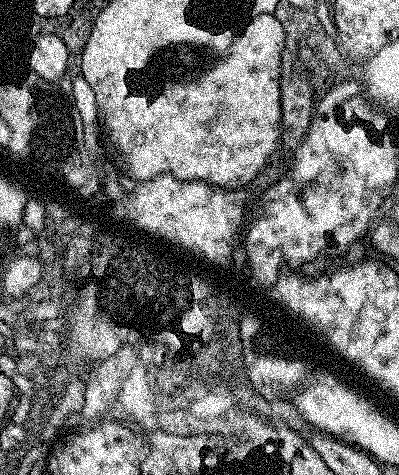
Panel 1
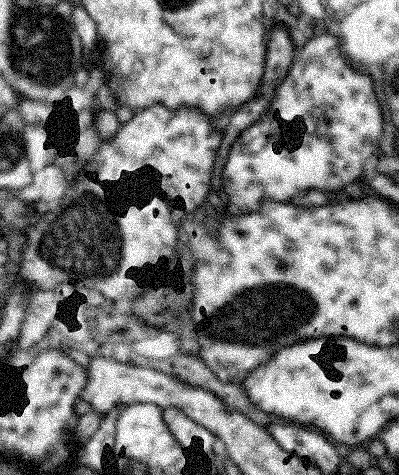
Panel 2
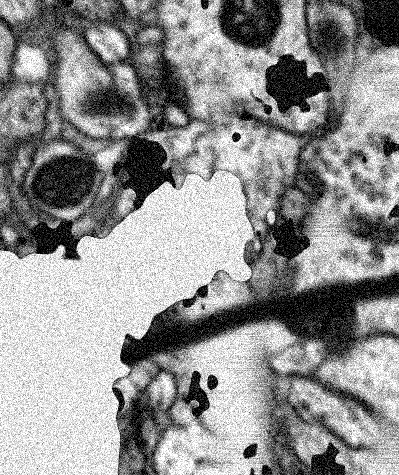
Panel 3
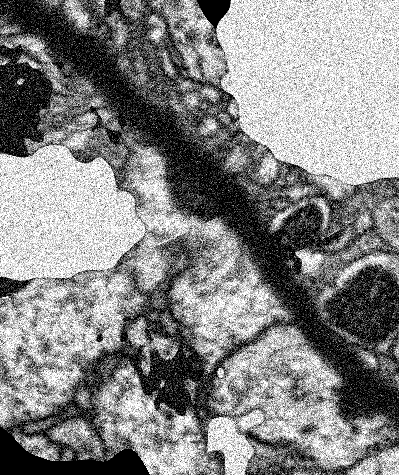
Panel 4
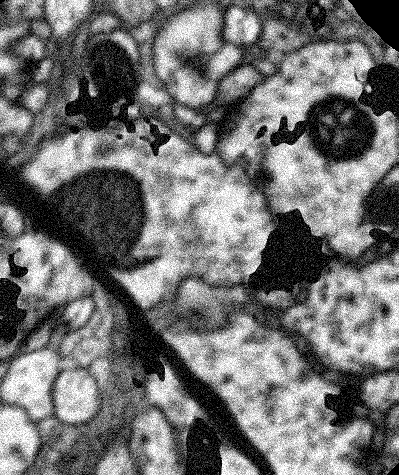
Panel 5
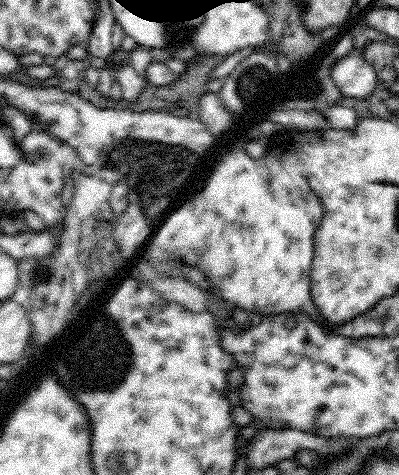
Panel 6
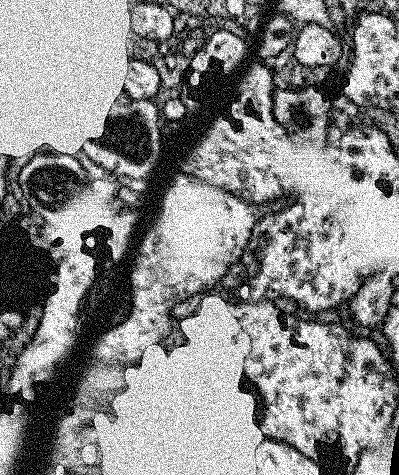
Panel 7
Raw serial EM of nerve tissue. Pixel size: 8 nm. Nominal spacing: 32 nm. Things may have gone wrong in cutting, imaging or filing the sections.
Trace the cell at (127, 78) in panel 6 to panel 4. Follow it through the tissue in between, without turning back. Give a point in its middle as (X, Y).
(237, 160)

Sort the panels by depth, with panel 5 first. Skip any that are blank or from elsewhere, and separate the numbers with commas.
5, 3, 7, 6, 4, 1, 2

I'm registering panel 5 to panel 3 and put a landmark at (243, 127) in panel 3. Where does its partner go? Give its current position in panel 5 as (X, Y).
(250, 199)

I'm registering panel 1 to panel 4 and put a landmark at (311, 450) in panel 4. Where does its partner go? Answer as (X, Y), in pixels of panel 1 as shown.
(270, 51)

